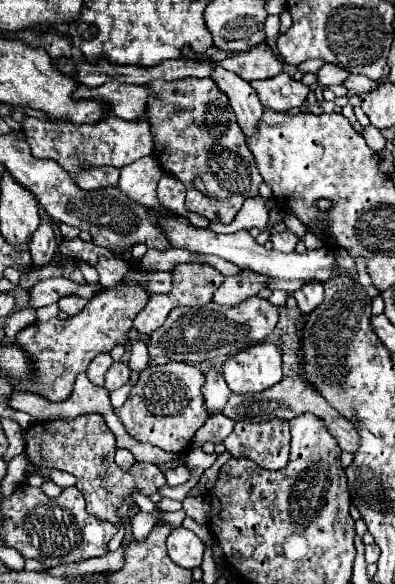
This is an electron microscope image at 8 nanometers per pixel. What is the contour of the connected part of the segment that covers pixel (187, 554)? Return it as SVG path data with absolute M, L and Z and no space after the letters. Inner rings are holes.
M180 526L174 529L166 541L168 556L182 568L196 568L202 564L204 544L192 531Z

